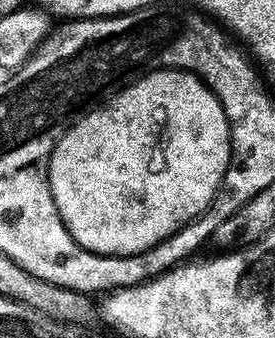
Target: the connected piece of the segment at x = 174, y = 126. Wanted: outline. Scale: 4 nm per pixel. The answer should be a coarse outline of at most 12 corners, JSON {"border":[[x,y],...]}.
{"border":[[156,69],[85,113],[48,181],[95,254],[153,249],[209,208],[229,117]]}

